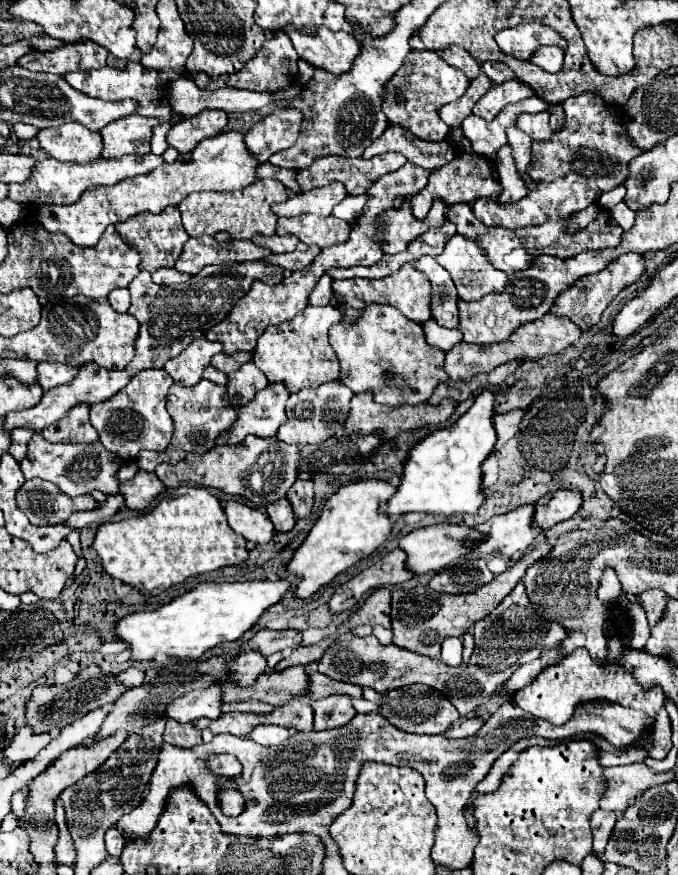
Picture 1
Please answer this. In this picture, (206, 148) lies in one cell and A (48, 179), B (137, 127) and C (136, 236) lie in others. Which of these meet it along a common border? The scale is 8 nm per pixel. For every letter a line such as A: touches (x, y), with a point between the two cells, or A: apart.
A: touches (100, 185)
B: apart
C: touches (147, 212)

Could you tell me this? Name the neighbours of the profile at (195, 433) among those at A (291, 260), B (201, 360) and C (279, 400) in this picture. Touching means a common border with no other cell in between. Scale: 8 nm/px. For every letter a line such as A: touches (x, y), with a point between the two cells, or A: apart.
A: apart
B: touches (188, 384)
C: touches (234, 420)

